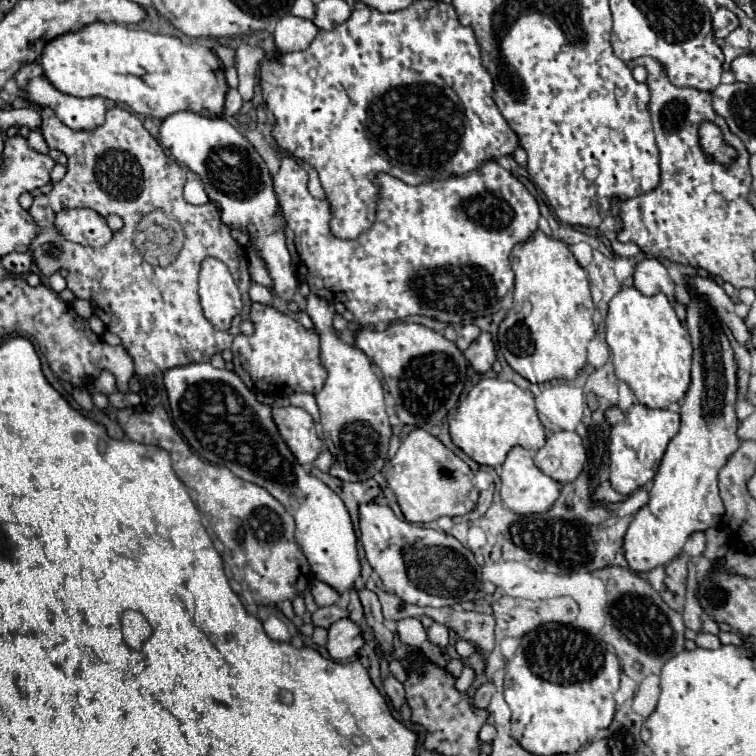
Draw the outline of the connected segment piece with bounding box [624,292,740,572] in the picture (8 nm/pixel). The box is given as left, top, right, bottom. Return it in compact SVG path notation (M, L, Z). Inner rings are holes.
M690 292L684 326L692 336L694 348L692 384L680 408L680 432L666 448L650 490L650 500L634 514L624 536L626 560L634 572L650 572L656 566L668 564L682 552L682 546L692 532L706 532L720 524L724 506L718 494L718 472L740 446L736 436L738 420L734 412L738 398L736 358L706 296Z

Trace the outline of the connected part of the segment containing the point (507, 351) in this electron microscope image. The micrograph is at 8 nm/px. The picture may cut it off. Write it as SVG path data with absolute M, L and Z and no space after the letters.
M536 230L510 252L516 274L514 306L500 324L498 344L506 362L532 384L548 380L572 380L586 364L586 346L596 336L592 322L594 304L584 268L572 256L568 244Z

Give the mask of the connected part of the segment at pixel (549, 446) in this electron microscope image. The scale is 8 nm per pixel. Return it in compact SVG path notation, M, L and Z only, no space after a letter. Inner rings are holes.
M552 432L546 444L534 454L534 464L560 484L572 482L586 462L582 440L574 432Z

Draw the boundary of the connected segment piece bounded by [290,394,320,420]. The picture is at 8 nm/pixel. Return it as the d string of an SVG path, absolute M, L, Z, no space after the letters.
M292 394L290 396L290 404L298 406L298 408L304 408L314 420L320 418L318 416L318 404L316 404L316 400L314 400L312 394Z

